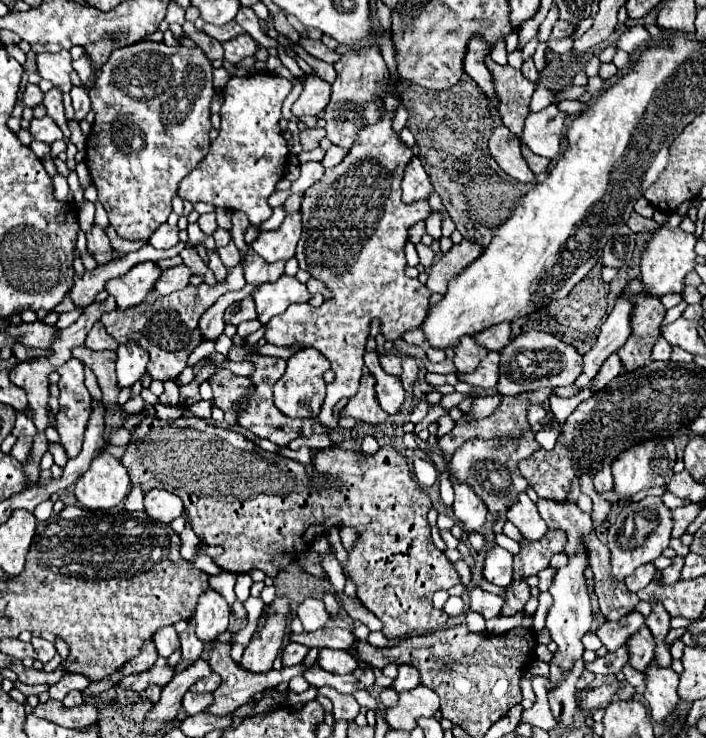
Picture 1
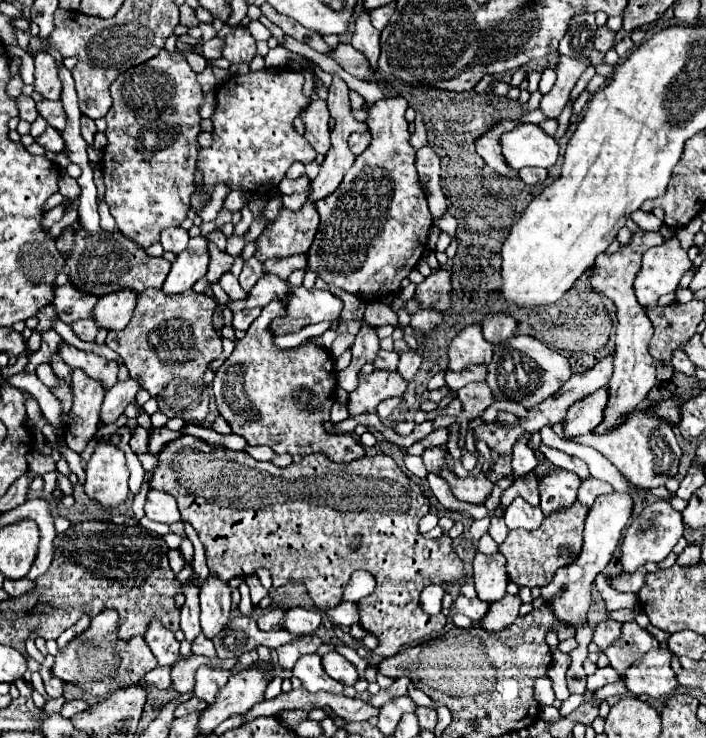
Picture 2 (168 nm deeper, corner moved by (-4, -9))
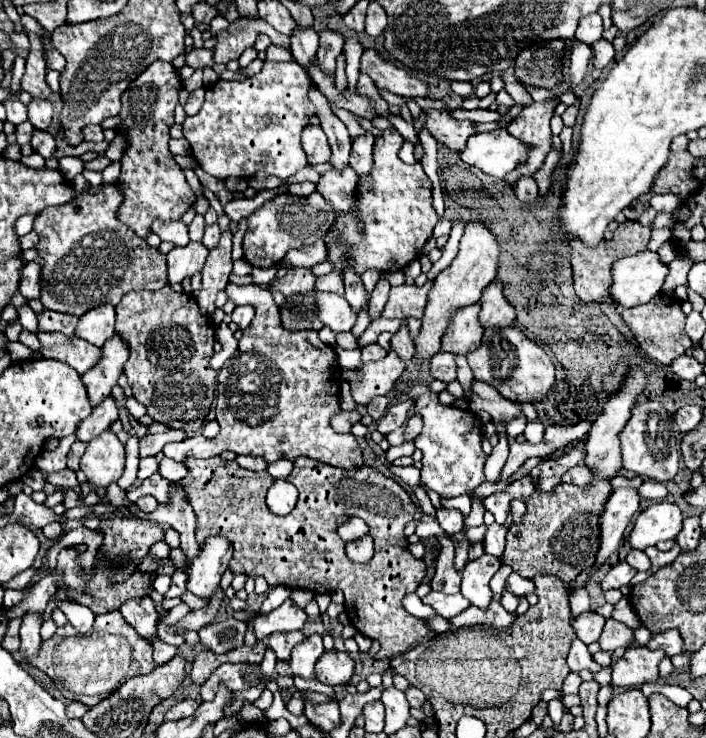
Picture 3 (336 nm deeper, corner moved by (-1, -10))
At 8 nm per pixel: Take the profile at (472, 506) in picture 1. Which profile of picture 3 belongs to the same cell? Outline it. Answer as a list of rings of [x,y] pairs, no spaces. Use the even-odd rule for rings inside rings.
[[[412,386],[410,398],[416,400],[414,410],[422,416],[424,428],[422,434],[416,438],[416,448],[422,450],[422,482],[440,494],[440,498],[456,498],[462,494],[472,494],[482,482],[484,482],[484,464],[488,460],[488,454],[482,450],[482,422],[478,416],[470,410],[458,410],[454,406],[442,406],[438,402],[438,394],[430,392],[428,386]]]

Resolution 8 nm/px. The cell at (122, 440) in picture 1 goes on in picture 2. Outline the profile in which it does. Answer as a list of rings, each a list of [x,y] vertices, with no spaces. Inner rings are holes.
[[[137,427],[129,445],[135,453],[147,453],[149,451],[149,431],[143,429],[143,427]]]

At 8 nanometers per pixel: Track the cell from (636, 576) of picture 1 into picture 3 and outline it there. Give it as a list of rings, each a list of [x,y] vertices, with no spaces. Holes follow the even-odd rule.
[[[618,562],[602,580],[602,590],[612,590],[612,588],[622,588],[628,586],[630,580],[636,576],[636,568],[632,568],[628,562]]]

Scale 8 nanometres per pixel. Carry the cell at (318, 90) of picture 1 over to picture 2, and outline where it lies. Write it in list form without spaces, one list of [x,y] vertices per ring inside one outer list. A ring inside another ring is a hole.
[[[313,101],[303,113],[301,113],[303,121],[305,121],[305,139],[313,145],[313,149],[319,155],[327,155],[329,151],[329,109],[325,101]]]

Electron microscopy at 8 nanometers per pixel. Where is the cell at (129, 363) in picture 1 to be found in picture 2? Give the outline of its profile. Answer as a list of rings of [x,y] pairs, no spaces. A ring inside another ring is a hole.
[[[129,379],[129,381],[117,381],[105,395],[103,407],[101,407],[101,425],[109,425],[115,423],[125,407],[135,399],[135,393],[139,391],[139,383],[137,379]]]

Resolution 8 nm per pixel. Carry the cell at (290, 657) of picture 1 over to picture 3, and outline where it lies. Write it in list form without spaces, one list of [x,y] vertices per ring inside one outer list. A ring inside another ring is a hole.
[[[286,632],[286,634],[276,634],[276,636],[270,636],[270,642],[268,646],[276,652],[278,660],[282,662],[288,662],[290,660],[290,652],[296,644],[302,644],[306,642],[306,634],[304,632]]]

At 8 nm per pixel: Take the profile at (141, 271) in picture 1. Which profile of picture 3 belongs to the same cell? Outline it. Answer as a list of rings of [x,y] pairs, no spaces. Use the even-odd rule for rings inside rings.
[[[112,304],[92,308],[90,312],[80,316],[76,336],[94,346],[102,346],[108,338],[114,336],[114,320],[116,320],[116,308]]]

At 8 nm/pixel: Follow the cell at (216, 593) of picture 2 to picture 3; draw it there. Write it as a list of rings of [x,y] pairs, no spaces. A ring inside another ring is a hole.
[[[210,538],[194,558],[190,568],[188,590],[198,598],[210,602],[220,588],[220,578],[232,558],[232,544],[226,538]]]

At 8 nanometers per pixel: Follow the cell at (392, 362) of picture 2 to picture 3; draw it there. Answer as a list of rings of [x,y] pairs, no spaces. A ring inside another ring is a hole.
[[[368,344],[366,348],[362,348],[362,362],[376,362],[382,360],[388,352],[380,346],[380,344]]]

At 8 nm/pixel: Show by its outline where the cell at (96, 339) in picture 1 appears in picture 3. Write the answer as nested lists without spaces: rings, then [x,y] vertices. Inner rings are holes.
[[[44,310],[44,314],[38,316],[38,322],[40,322],[42,332],[62,332],[66,336],[74,336],[78,318],[68,316],[68,314],[60,314],[60,312]]]

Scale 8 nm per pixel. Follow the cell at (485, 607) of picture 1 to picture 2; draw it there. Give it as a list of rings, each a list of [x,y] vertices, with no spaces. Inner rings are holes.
[[[459,595],[459,597],[453,601],[453,609],[455,609],[455,613],[467,615],[471,621],[477,621],[477,619],[485,617],[485,613],[487,613],[487,609],[489,609],[489,603],[479,601],[477,597],[469,599],[469,597]]]

